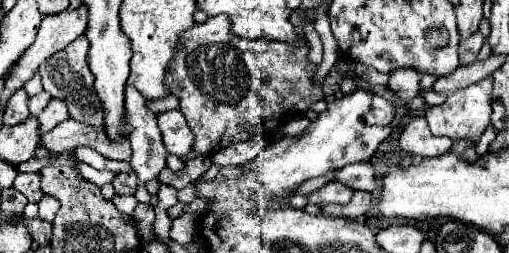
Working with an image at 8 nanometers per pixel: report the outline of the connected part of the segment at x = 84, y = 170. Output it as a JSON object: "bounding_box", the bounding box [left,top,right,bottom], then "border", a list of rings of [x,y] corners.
{"bounding_box":[76,162,114,186],"border":[[[76,162],[76,166],[78,166],[80,174],[82,174],[88,182],[92,182],[92,184],[96,184],[96,186],[104,186],[104,184],[112,182],[112,178],[114,178],[114,174],[112,174],[110,170],[94,170],[92,166],[80,164],[80,162]]]}

